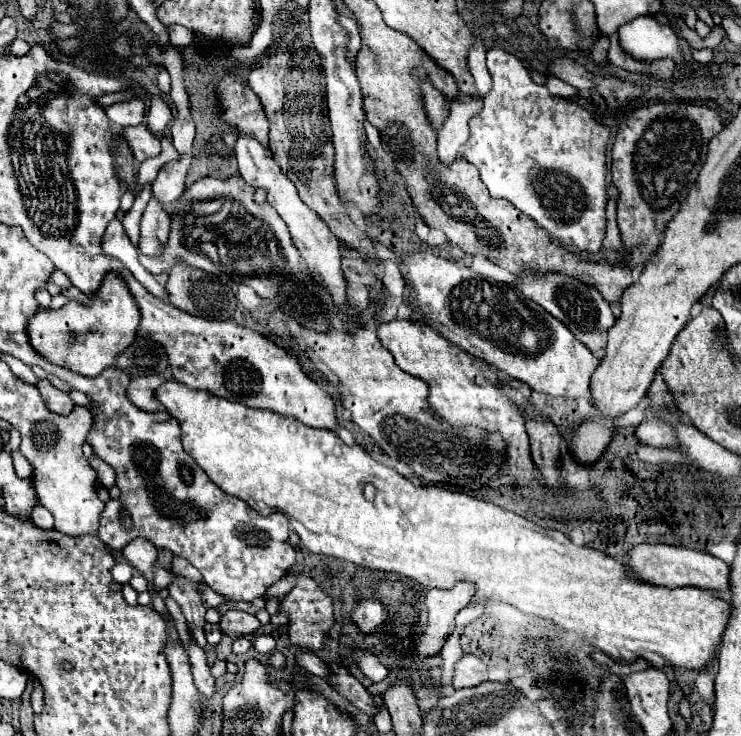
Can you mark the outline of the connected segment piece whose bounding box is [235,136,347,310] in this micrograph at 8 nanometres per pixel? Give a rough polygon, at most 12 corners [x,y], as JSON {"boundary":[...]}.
{"boundary":[[253,136],[235,144],[241,178],[267,190],[315,282],[345,310],[337,236]]}

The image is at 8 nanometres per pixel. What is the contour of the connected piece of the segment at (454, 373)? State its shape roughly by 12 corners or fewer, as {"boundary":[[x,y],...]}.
{"boundary":[[413,320],[377,324],[397,366],[453,428],[507,440],[503,474],[533,482],[521,410],[467,352]]}

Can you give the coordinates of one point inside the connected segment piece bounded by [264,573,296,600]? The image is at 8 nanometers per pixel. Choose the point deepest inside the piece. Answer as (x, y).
(284, 585)

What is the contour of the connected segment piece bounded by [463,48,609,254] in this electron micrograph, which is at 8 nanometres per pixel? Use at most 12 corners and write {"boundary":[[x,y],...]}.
{"boundary":[[491,48],[463,156],[589,254],[609,130]]}

